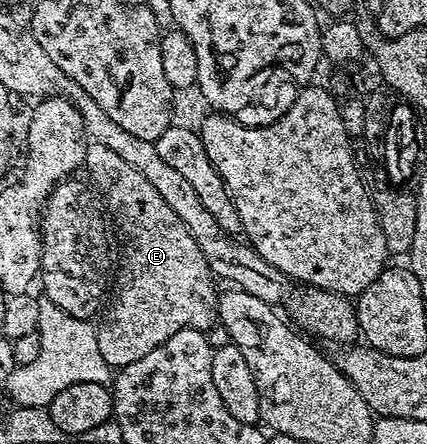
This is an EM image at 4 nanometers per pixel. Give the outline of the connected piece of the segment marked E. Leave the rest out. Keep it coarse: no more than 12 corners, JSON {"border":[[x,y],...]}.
{"border":[[88,142],[88,180],[125,236],[96,326],[111,367],[208,331],[219,285],[139,170]]}

